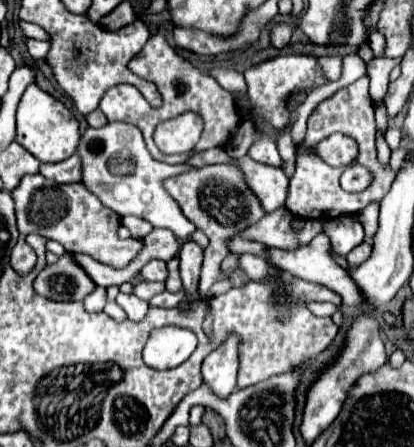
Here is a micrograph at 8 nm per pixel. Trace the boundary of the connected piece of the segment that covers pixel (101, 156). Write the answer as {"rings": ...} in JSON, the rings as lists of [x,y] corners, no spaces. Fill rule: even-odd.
{"rings":[[[107,123],[99,129],[89,127],[79,141],[77,153],[83,161],[83,183],[101,199],[105,207],[113,209],[121,217],[135,215],[149,221],[153,227],[167,227],[181,241],[191,239],[195,225],[181,213],[179,205],[163,189],[165,177],[185,173],[193,169],[191,165],[167,165],[153,159],[145,147],[141,131],[129,123]]]}

